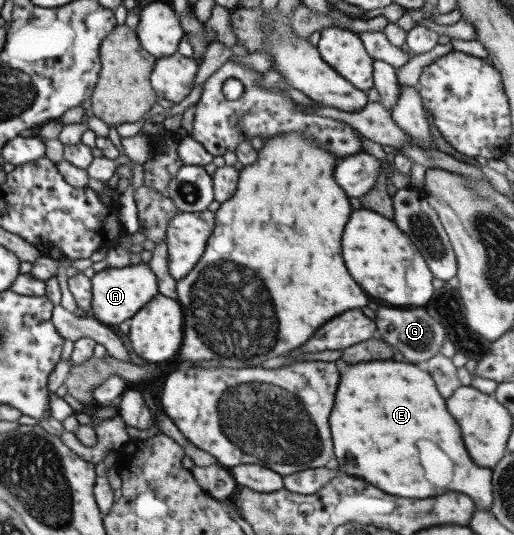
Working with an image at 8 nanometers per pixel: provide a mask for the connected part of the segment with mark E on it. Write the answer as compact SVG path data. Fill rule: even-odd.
M341 359L335 363L341 373L339 389L335 393L335 407L331 411L329 423L331 423L331 435L333 435L333 447L335 457L339 461L339 469L351 477L363 479L367 483L373 483L381 491L387 491L391 495L399 497L413 497L413 499L425 499L433 495L441 495L447 491L459 491L469 495L479 509L489 509L493 501L492 468L475 465L471 457L467 455L467 449L461 439L461 429L457 421L449 415L445 407L445 399L439 395L435 381L427 371L421 371L413 363L401 363L401 361L369 361L369 363L343 363ZM425 441L425 447L433 443L439 451L443 451L443 459L439 465L429 467L425 471L425 465L421 461L421 445Z

